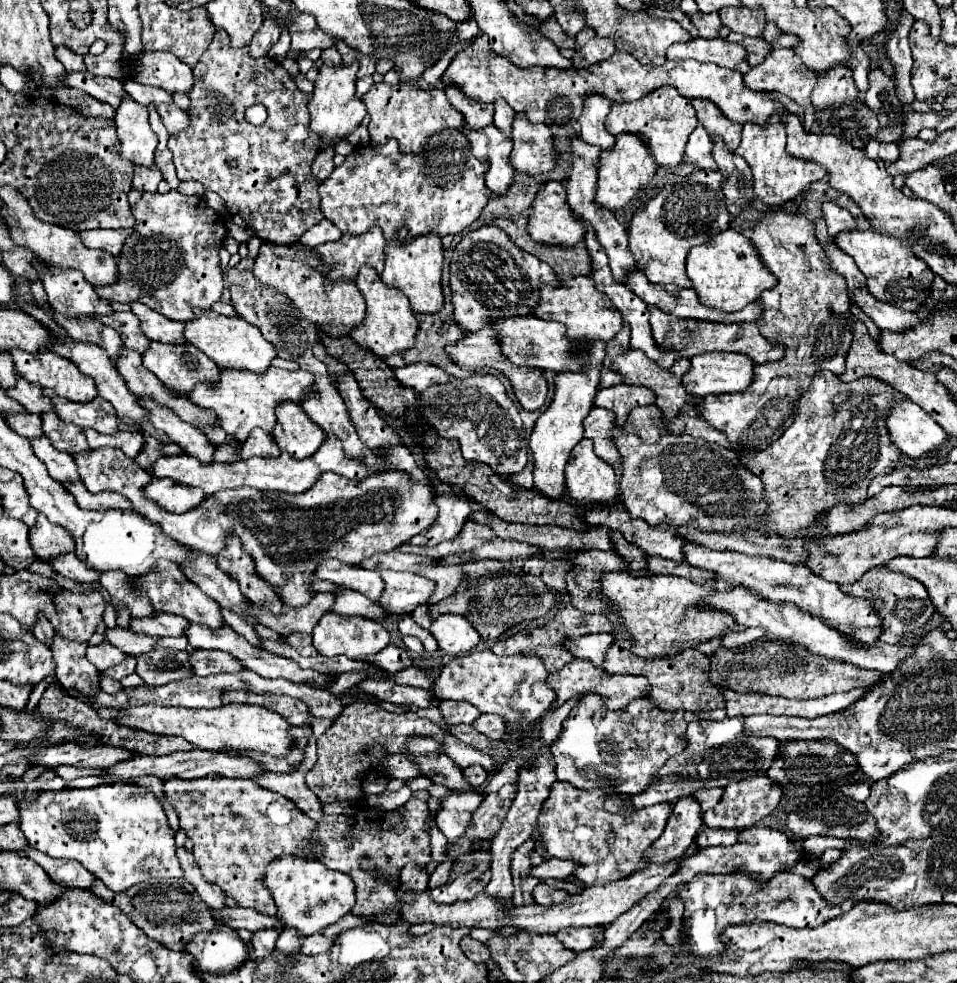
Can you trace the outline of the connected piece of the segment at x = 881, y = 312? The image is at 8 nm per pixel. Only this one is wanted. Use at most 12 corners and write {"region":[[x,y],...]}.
{"region":[[866,288],[850,300],[878,328],[904,332],[926,318],[926,308],[906,312],[880,302]]}

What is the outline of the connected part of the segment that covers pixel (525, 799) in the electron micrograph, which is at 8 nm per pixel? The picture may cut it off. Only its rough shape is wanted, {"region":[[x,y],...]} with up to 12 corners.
{"region":[[542,750],[518,770],[518,794],[490,844],[486,892],[512,900],[510,856],[536,830],[556,782]]}

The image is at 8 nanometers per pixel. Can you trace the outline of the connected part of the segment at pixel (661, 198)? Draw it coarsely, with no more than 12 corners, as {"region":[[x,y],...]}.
{"region":[[718,170],[670,180],[628,226],[652,284],[690,288],[692,246],[730,228]]}

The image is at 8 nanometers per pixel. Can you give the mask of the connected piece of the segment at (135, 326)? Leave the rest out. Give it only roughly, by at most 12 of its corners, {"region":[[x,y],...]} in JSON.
{"region":[[132,312],[98,318],[114,328],[124,346],[144,352],[150,340]]}

